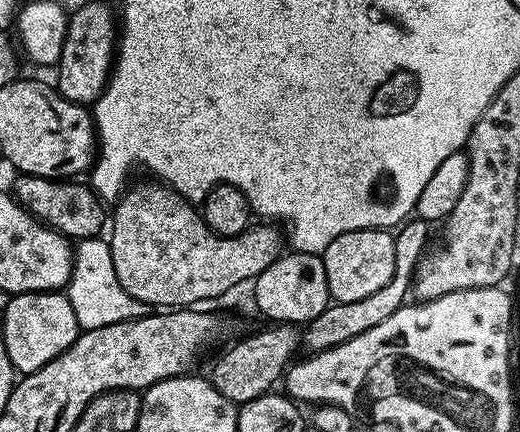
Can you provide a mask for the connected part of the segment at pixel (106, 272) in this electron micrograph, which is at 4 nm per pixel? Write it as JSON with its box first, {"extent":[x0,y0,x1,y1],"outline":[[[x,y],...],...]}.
{"extent":[67,236,151,331],"outline":[[[101,236],[82,238],[76,243],[72,253],[67,295],[82,331],[103,328],[106,324],[121,323],[125,319],[143,318],[151,312],[151,308],[143,301],[129,296],[125,288],[122,288],[114,271],[111,245]]]}

